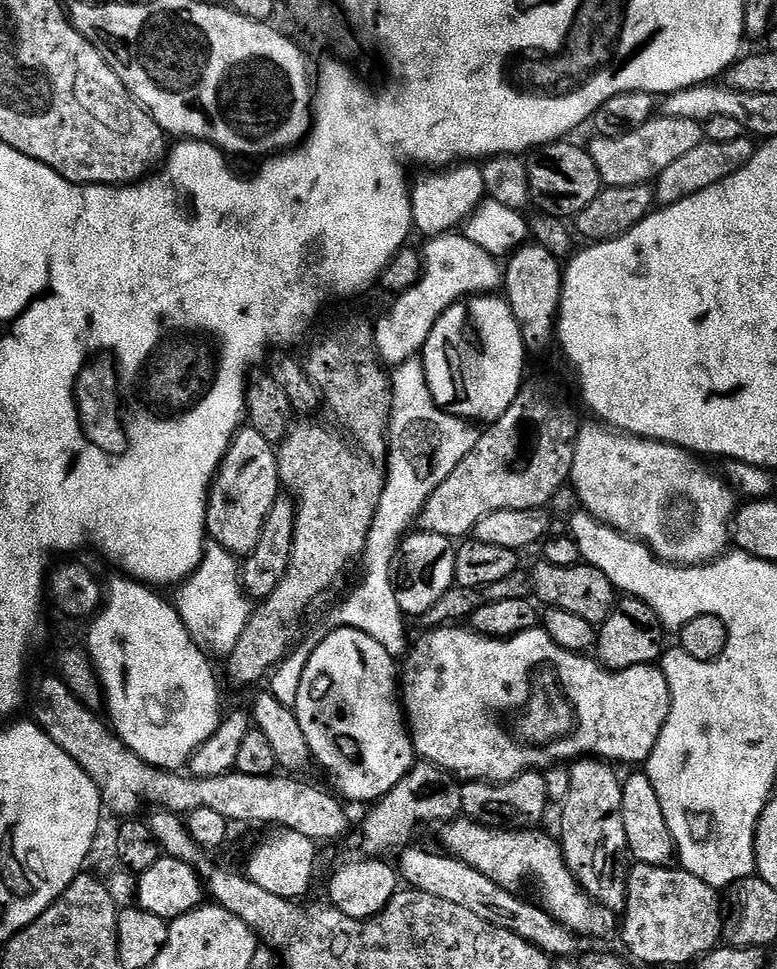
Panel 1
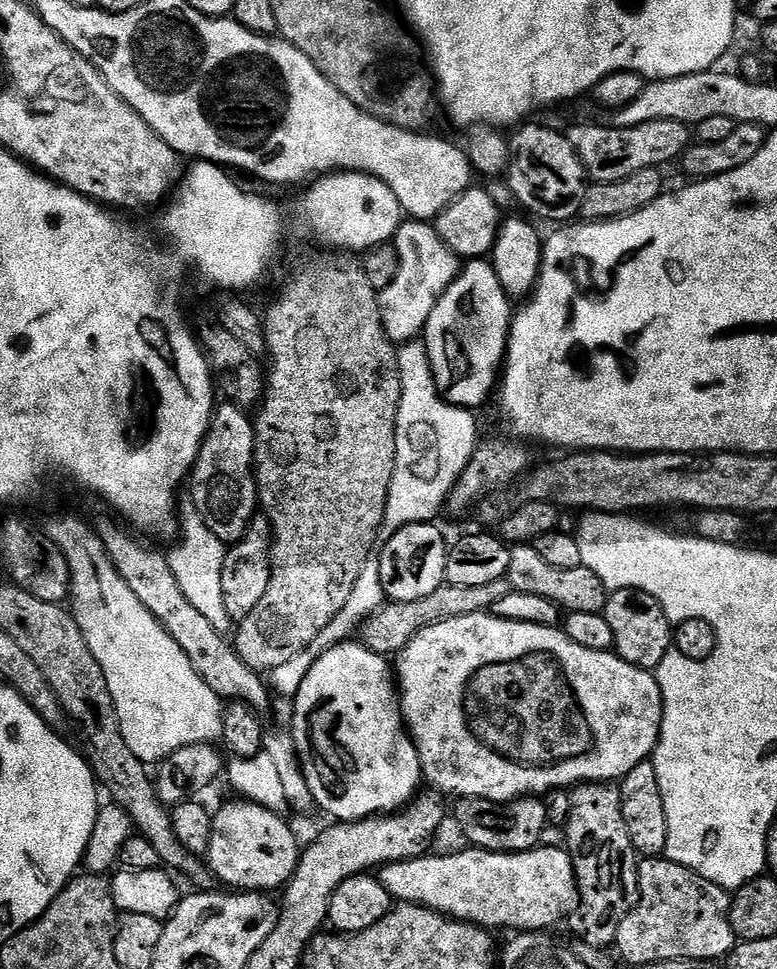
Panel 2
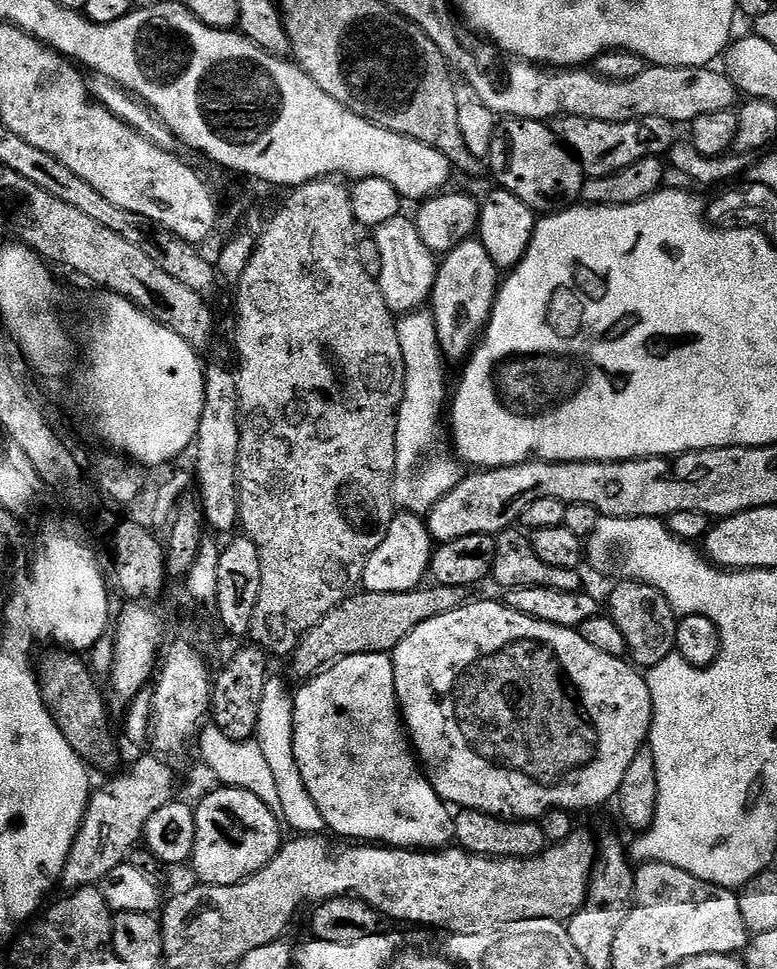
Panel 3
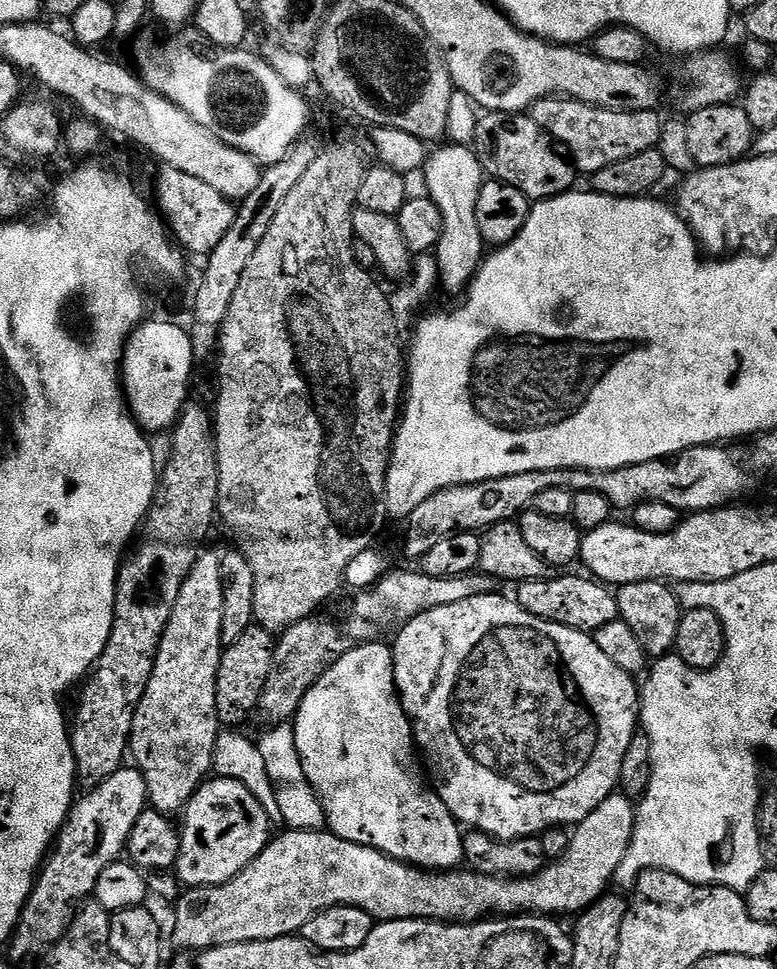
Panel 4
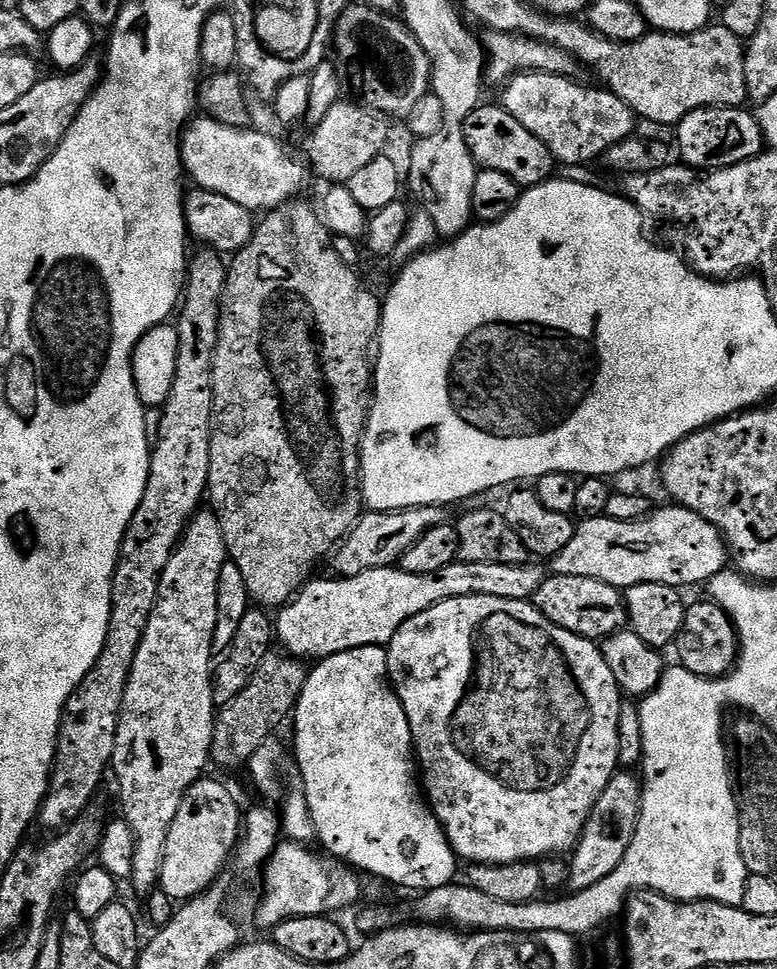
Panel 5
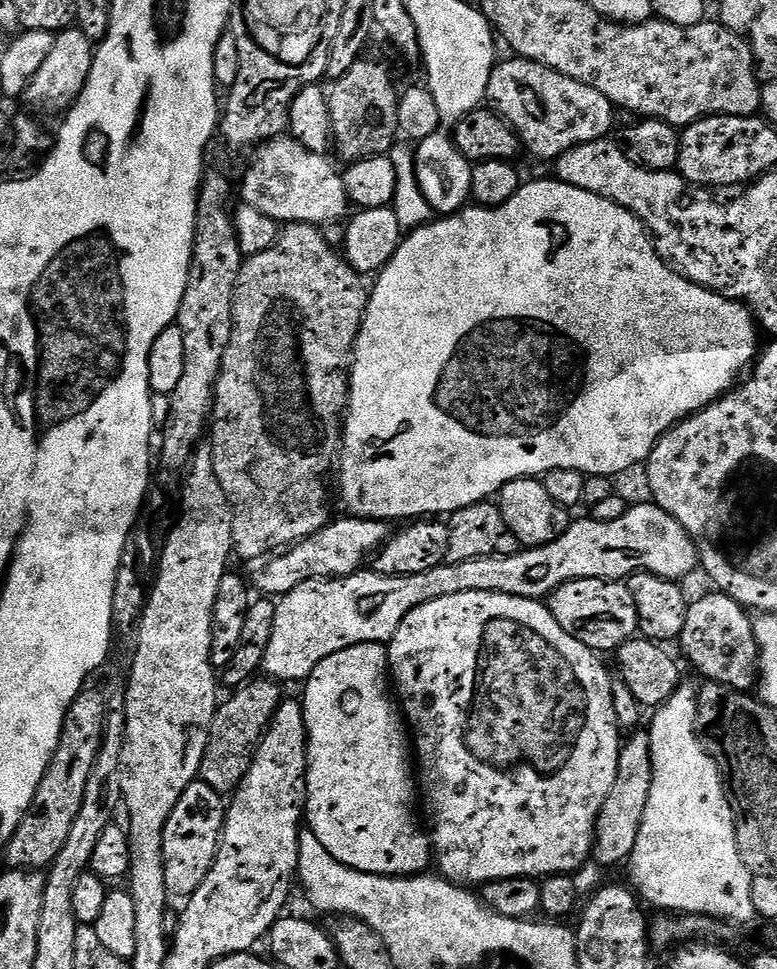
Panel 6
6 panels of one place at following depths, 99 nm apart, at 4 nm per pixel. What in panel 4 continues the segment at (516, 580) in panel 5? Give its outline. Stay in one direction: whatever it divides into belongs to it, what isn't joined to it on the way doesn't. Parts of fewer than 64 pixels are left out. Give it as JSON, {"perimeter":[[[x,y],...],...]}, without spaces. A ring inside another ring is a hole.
{"perimeter":[[[388,570],[373,586],[355,593],[352,609],[348,612],[346,632],[353,641],[368,642],[379,637],[376,635],[383,628],[395,629],[397,626],[403,626],[418,614],[426,614],[426,610],[438,610],[438,606],[466,602],[466,598],[490,596],[497,591],[497,588],[498,581],[492,576],[485,576],[479,570],[469,572],[467,576],[454,578],[430,578],[419,570],[413,570],[413,572]]]}

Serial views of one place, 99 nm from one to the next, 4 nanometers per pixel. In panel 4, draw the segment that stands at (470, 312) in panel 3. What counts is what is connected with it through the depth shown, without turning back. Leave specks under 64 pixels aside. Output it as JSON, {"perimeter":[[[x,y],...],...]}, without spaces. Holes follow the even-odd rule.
{"perimeter":[[[451,142],[444,145],[445,148],[440,148],[437,152],[427,153],[422,175],[424,184],[428,187],[428,199],[434,202],[434,206],[438,206],[442,214],[440,240],[434,249],[436,265],[440,271],[439,283],[448,292],[463,293],[486,255],[486,245],[478,230],[476,213],[478,194],[484,185],[486,173],[471,147]]]}

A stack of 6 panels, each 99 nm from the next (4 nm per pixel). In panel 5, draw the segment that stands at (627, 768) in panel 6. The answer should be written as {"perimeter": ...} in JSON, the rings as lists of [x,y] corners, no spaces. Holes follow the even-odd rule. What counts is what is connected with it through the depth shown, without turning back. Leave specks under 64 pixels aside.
{"perimeter":[[[620,770],[612,777],[612,781],[598,798],[586,822],[584,832],[580,835],[580,841],[571,853],[568,866],[568,888],[572,892],[586,890],[594,886],[594,882],[602,882],[606,874],[614,874],[614,870],[618,870],[618,862],[626,858],[626,850],[630,850],[630,842],[638,826],[641,795],[642,780],[635,771]]]}

